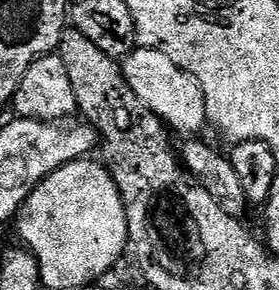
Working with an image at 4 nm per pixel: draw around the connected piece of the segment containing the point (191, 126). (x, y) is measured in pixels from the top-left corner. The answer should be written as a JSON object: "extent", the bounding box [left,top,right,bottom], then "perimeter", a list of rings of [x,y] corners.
{"extent":[122,47,208,135],"perimeter":[[[137,47],[123,58],[122,68],[126,83],[130,83],[130,91],[134,91],[134,95],[138,95],[144,106],[158,115],[169,130],[177,129],[180,133],[188,133],[186,135],[196,135],[200,133],[200,128],[205,128],[208,116],[204,93],[199,83],[186,71],[182,71],[174,59],[162,55],[162,51]]]}

